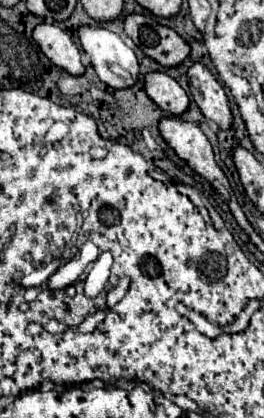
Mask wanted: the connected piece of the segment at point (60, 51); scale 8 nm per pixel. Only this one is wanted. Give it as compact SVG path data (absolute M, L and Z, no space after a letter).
M38 24L32 30L32 38L38 42L40 50L62 70L68 74L84 74L84 64L80 60L78 46L70 40L68 32L58 28L56 24Z

